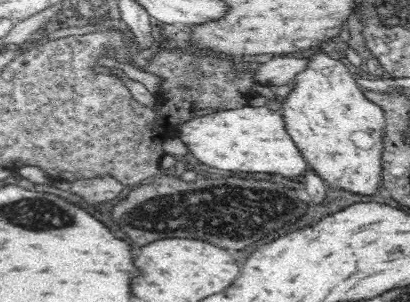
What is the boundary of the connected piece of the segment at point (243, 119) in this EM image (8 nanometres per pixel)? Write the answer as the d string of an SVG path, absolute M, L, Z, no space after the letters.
M262 102L240 109L213 110L202 117L194 117L178 129L178 137L196 159L222 171L280 173L284 177L298 177L305 176L310 166L286 131L284 116Z

